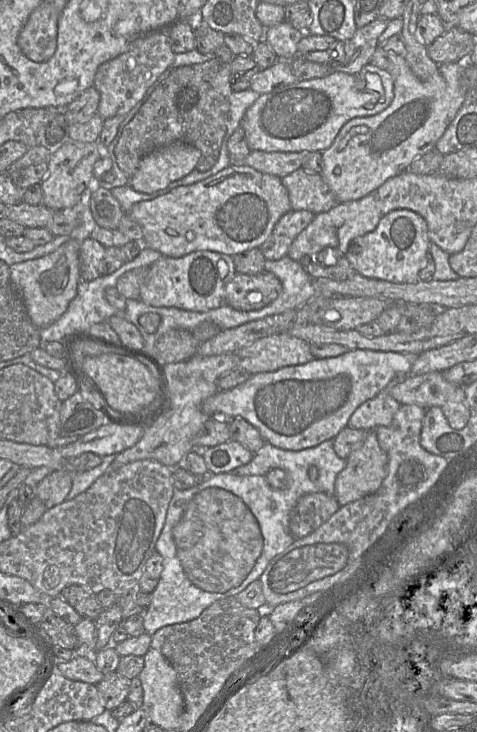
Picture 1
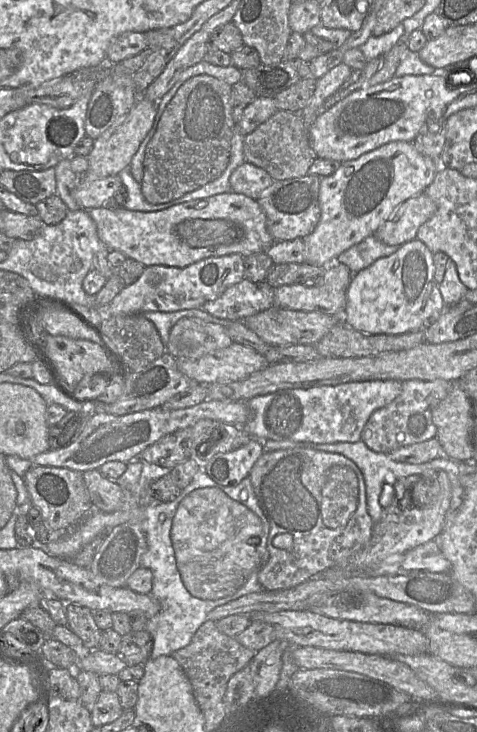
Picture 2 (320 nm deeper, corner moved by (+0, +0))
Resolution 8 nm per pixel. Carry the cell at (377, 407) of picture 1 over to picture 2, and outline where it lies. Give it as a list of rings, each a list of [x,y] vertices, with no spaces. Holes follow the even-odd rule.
[[[444,379],[403,381],[399,395],[371,414],[363,428],[360,441],[374,452],[388,454],[400,447],[436,438],[437,428],[432,420],[432,411],[447,397],[453,383]]]

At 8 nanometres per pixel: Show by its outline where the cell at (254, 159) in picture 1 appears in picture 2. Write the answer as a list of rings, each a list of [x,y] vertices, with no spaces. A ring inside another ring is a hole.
[[[246,161],[230,176],[231,191],[255,200],[261,197],[274,182],[265,170]]]

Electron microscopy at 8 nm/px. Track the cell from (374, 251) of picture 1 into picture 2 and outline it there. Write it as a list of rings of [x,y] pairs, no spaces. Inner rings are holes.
[[[416,238],[352,275],[341,317],[345,325],[366,334],[402,335],[423,329],[446,307],[434,280],[433,253]]]

